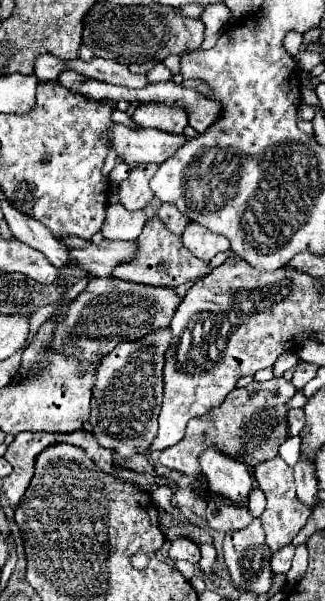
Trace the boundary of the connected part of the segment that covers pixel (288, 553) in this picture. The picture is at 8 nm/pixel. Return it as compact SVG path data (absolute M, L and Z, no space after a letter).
M284 546L280 548L278 552L272 554L272 572L274 574L280 574L280 572L288 572L290 570L290 564L292 564L292 558L294 558L294 546Z

